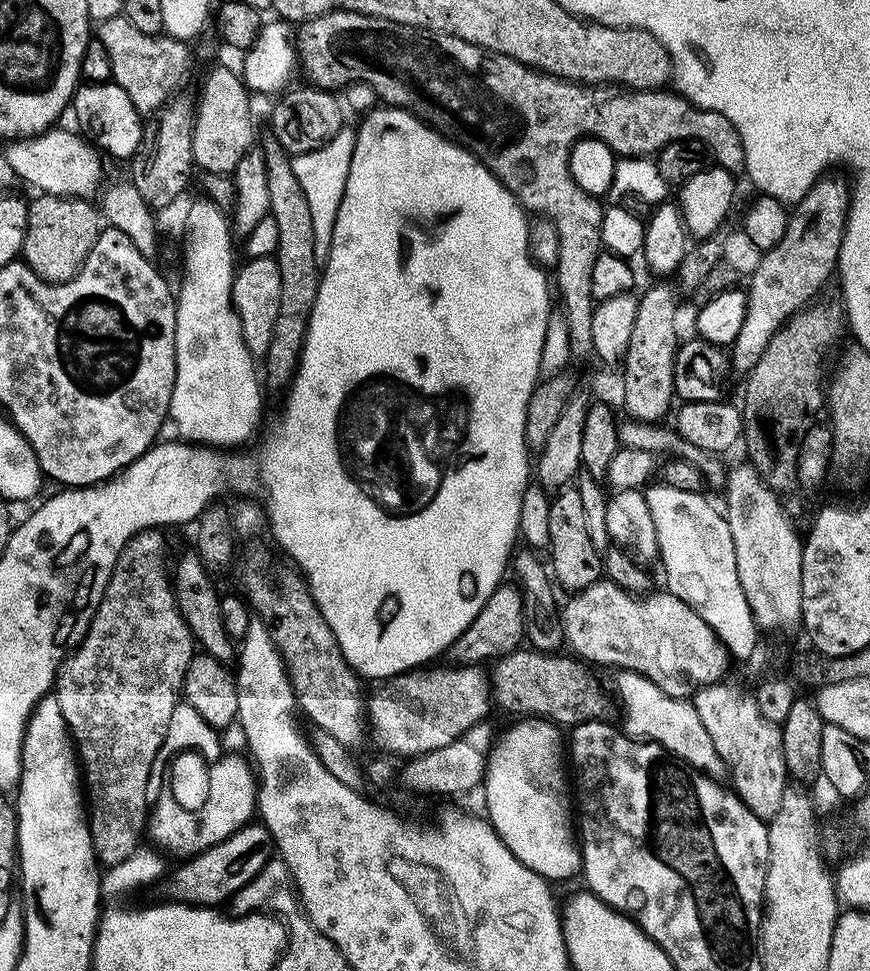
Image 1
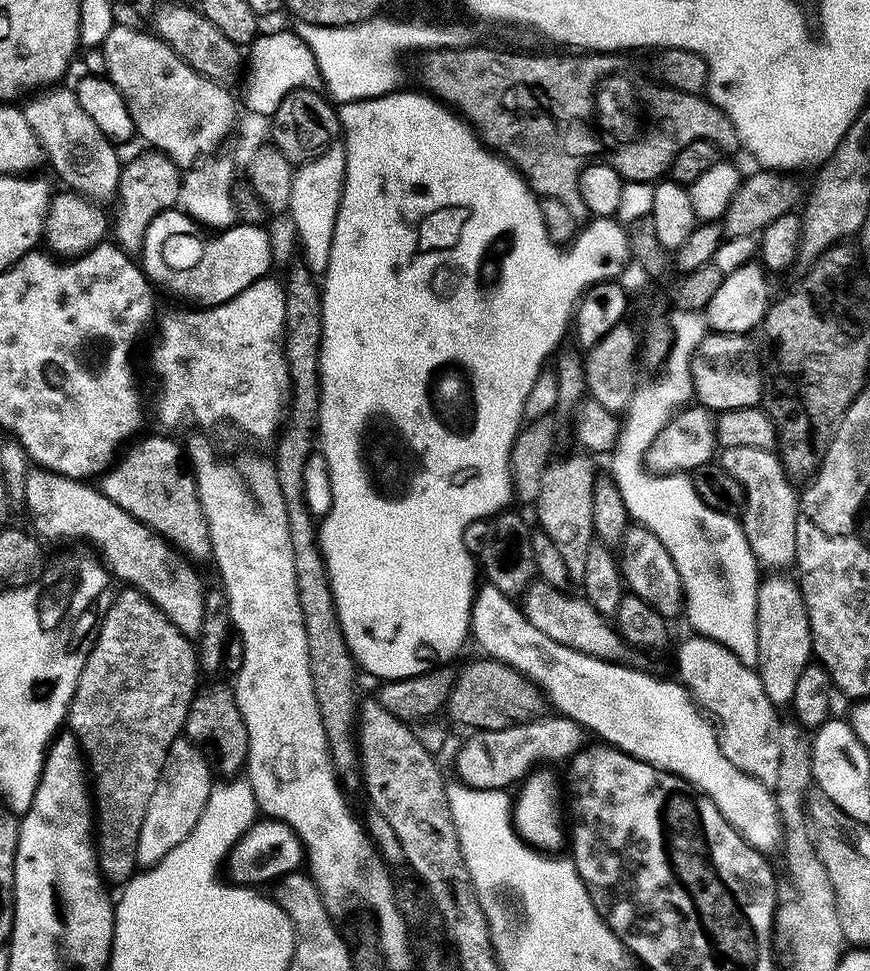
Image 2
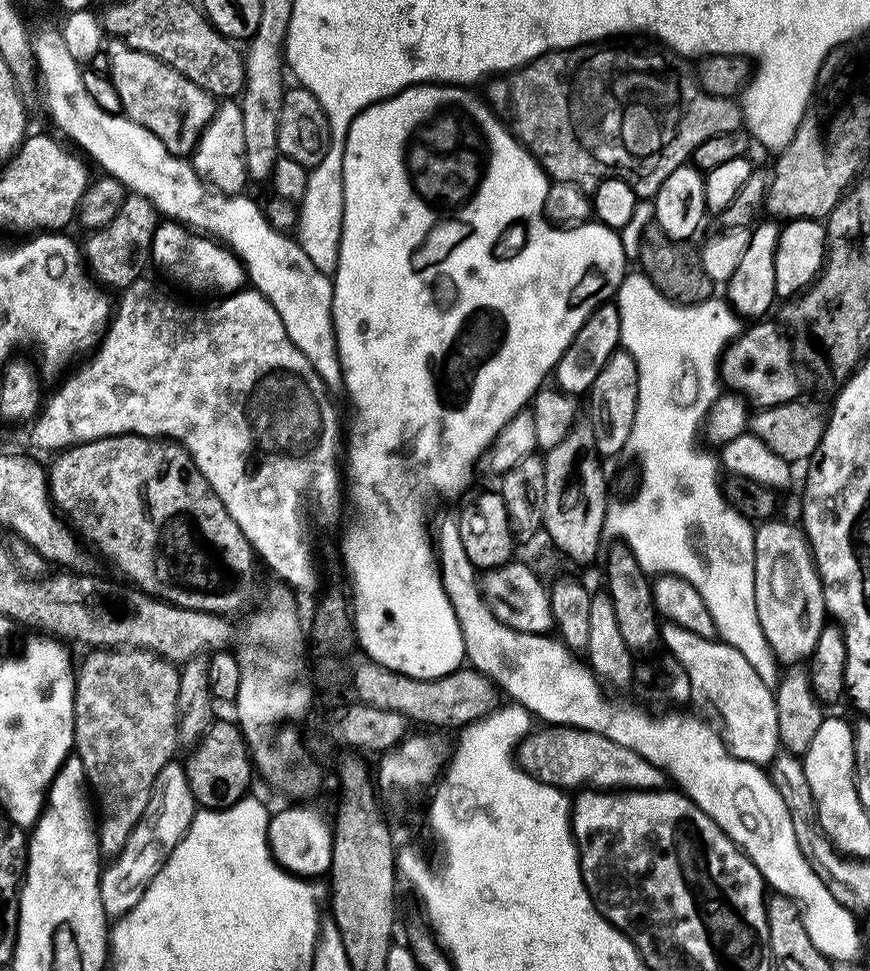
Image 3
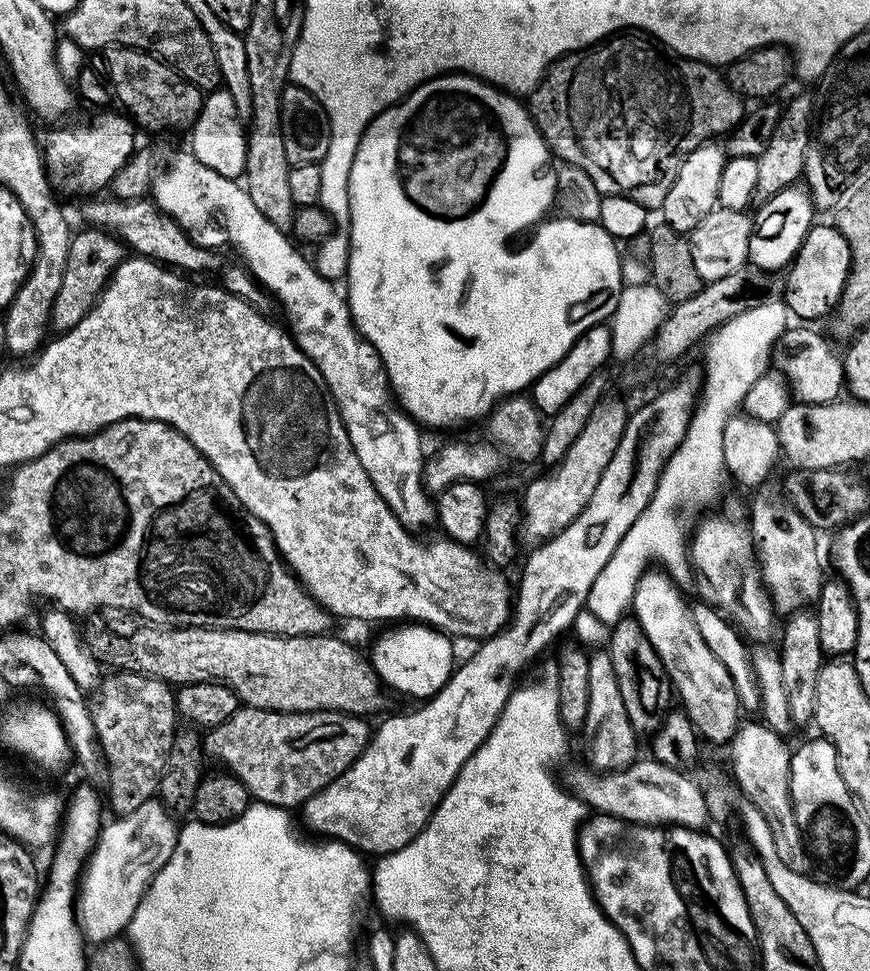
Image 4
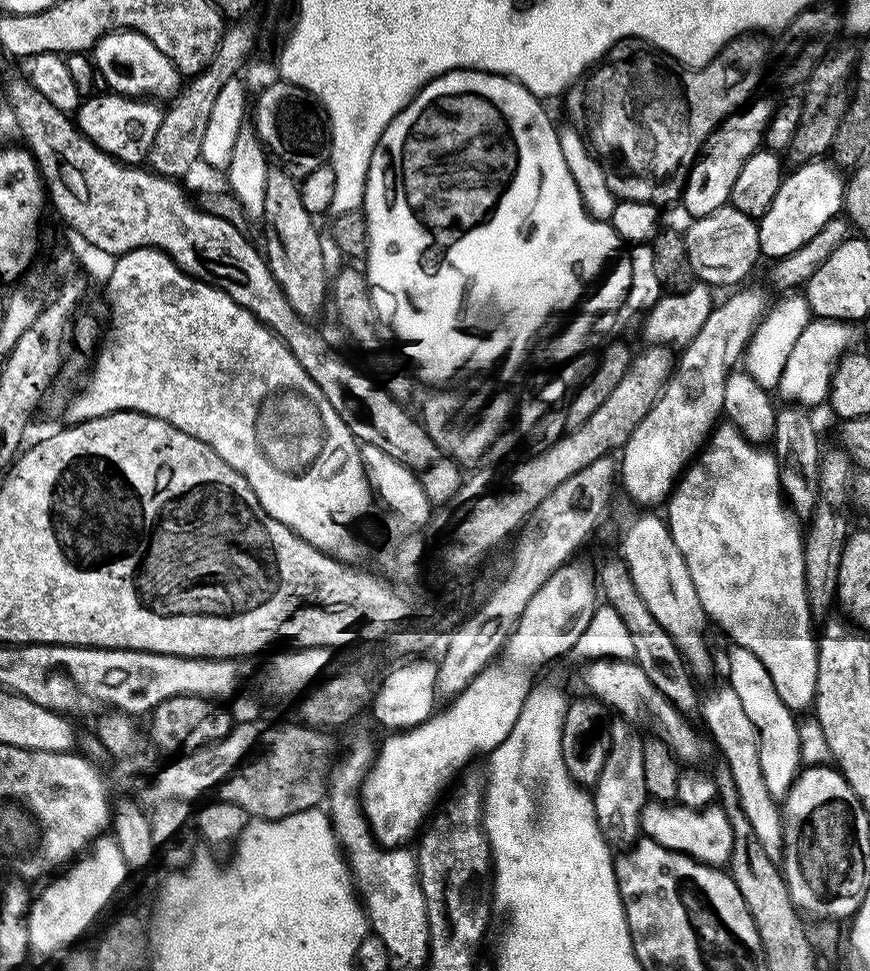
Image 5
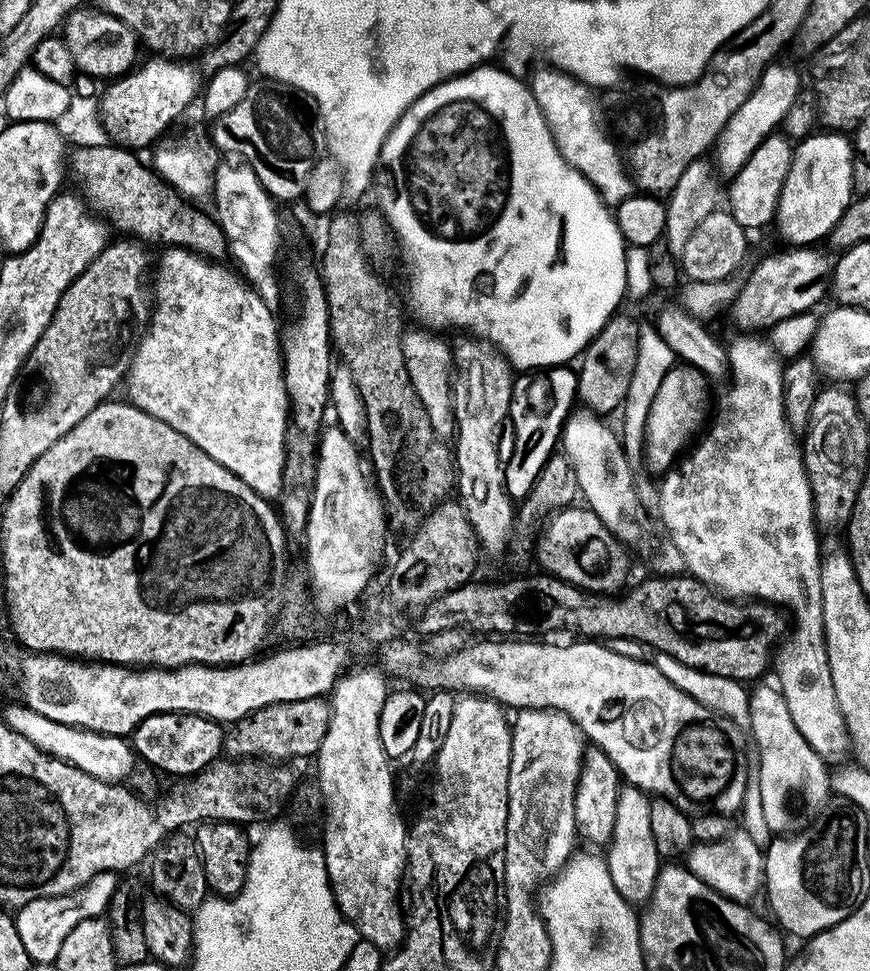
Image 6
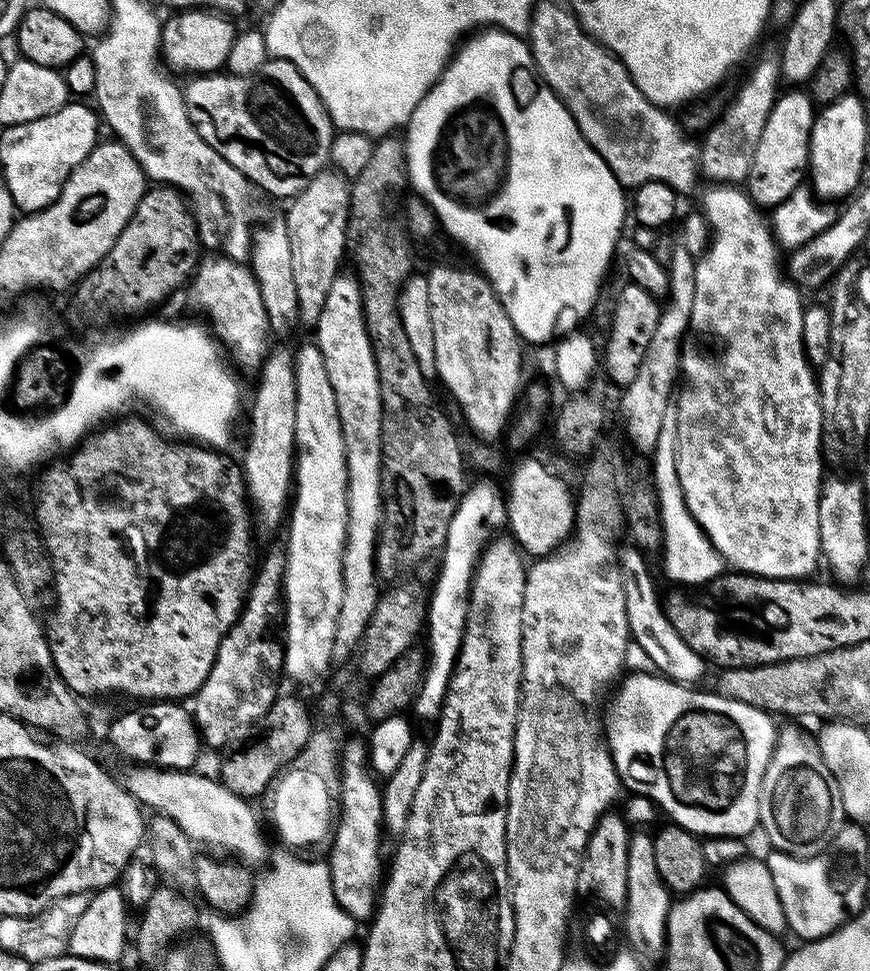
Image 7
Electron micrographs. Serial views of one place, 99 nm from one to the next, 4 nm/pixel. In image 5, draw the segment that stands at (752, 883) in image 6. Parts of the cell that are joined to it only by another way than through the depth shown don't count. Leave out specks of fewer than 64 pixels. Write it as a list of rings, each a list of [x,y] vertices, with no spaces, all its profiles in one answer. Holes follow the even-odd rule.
[[[648,802],[639,809],[638,826],[643,835],[662,846],[674,848],[701,860],[703,864],[724,866],[732,859],[732,827],[723,807],[709,806],[703,810],[669,806],[664,802]],[[650,803],[650,804],[648,804]],[[648,804],[648,805],[647,805]],[[674,807],[674,808],[670,808]]]

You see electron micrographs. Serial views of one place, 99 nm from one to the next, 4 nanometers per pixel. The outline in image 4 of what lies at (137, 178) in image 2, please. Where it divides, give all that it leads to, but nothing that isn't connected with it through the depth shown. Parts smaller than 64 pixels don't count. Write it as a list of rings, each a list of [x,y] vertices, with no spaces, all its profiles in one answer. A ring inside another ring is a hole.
[[[91,226],[84,229],[85,232],[77,231],[71,237],[62,284],[53,302],[50,324],[60,334],[70,331],[78,326],[78,322],[82,322],[82,318],[86,318],[86,314],[96,305],[101,292],[108,285],[112,272],[126,258],[125,245],[116,236]]]

